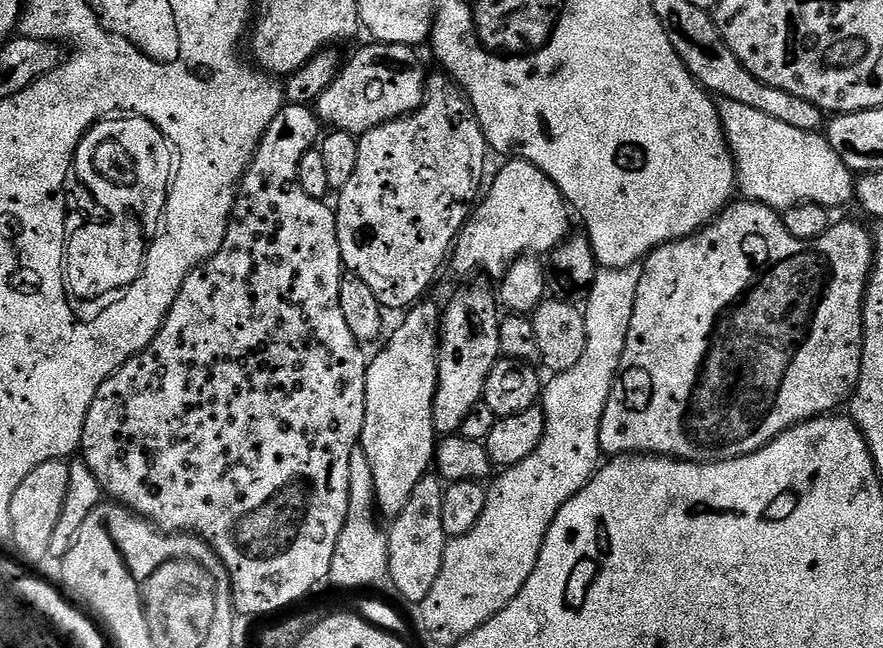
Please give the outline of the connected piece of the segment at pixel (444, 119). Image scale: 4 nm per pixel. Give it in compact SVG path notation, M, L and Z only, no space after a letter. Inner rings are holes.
M439 75L427 77L424 102L416 111L371 128L359 137L358 166L354 166L350 182L339 189L340 201L334 204L339 263L374 290L374 298L385 310L413 307L435 282L485 183L484 159L490 156L488 139L464 89L451 76Z

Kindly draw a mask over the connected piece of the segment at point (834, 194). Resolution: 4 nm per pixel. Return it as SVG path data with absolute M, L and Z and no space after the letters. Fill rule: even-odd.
M720 100L718 107L728 149L736 161L738 188L747 199L777 210L799 204L817 204L835 210L853 203L854 173L834 154L827 135L803 132L787 122L778 122L778 118L770 118L770 114L762 114L762 110L738 102Z

